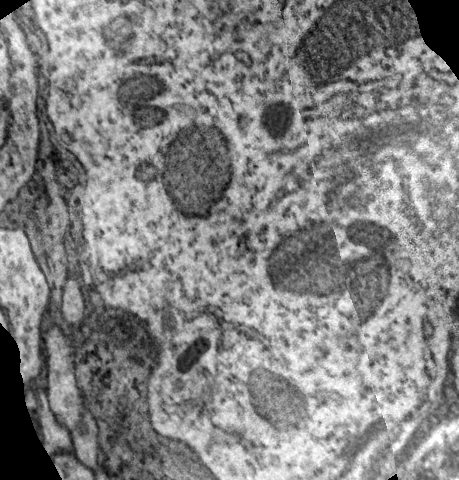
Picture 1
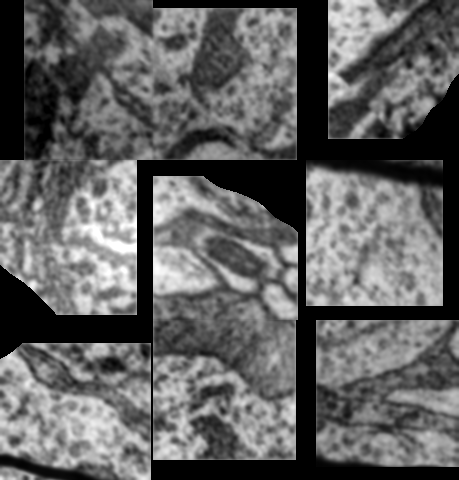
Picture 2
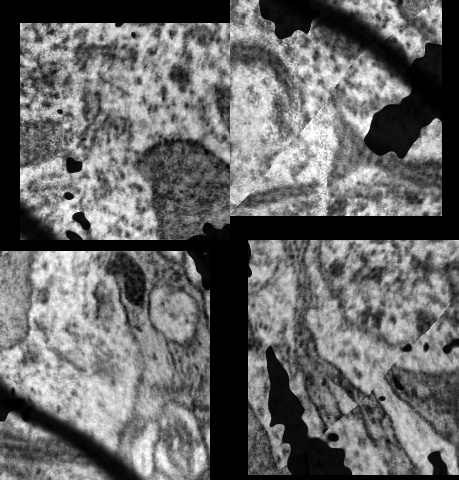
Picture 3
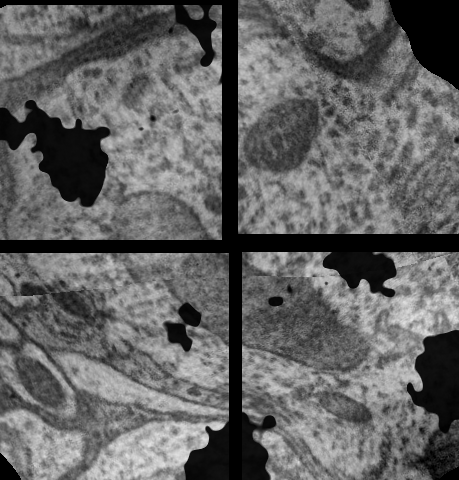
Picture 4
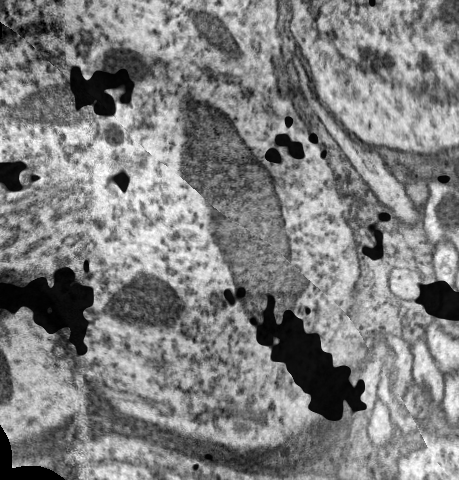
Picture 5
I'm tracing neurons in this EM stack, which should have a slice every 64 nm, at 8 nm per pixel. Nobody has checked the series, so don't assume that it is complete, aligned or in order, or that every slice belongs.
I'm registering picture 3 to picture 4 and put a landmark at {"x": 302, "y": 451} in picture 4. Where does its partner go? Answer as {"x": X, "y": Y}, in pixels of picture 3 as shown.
{"x": 297, "y": 290}

